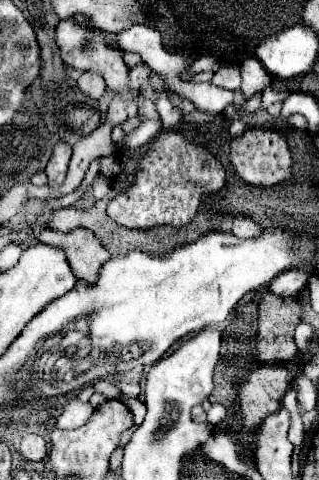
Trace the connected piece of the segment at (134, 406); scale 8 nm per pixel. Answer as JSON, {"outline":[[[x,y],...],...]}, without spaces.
{"outline":[[[119,393],[117,397],[115,397],[117,401],[121,401],[123,405],[127,405],[127,409],[133,413],[133,421],[135,421],[135,427],[139,427],[141,423],[143,423],[143,419],[145,419],[145,405],[139,401],[139,399],[131,399],[131,397],[125,397],[123,393]]]}

